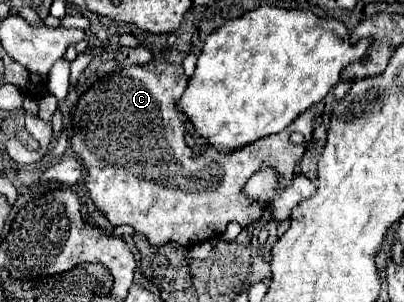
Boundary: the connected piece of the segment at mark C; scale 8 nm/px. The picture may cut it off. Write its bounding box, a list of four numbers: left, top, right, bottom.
[69,61,313,247]

